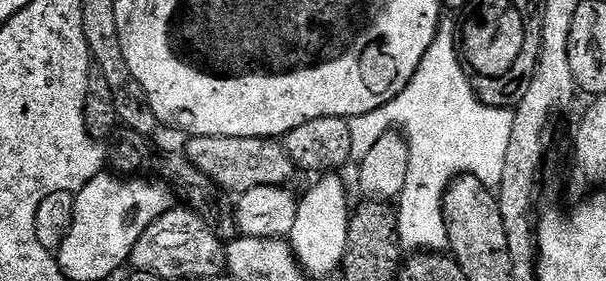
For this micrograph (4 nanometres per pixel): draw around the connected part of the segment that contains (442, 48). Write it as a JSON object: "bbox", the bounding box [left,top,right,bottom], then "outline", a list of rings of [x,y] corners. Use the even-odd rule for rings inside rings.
{"bbox":[349,19,513,251],"outline":[[[449,19],[442,20],[437,29],[435,39],[423,55],[423,63],[415,71],[415,75],[407,83],[407,87],[395,99],[391,99],[383,107],[371,111],[367,115],[359,115],[349,121],[351,127],[351,158],[360,159],[379,143],[383,134],[397,131],[403,134],[409,145],[409,166],[407,167],[407,183],[403,187],[396,202],[397,230],[405,251],[445,251],[449,248],[447,239],[447,223],[443,219],[443,199],[447,187],[456,177],[465,173],[475,175],[484,185],[496,187],[503,179],[503,159],[507,159],[507,146],[511,143],[511,127],[513,126],[513,109],[500,109],[483,103],[475,95],[471,83],[457,57],[457,38],[459,29]]]}

